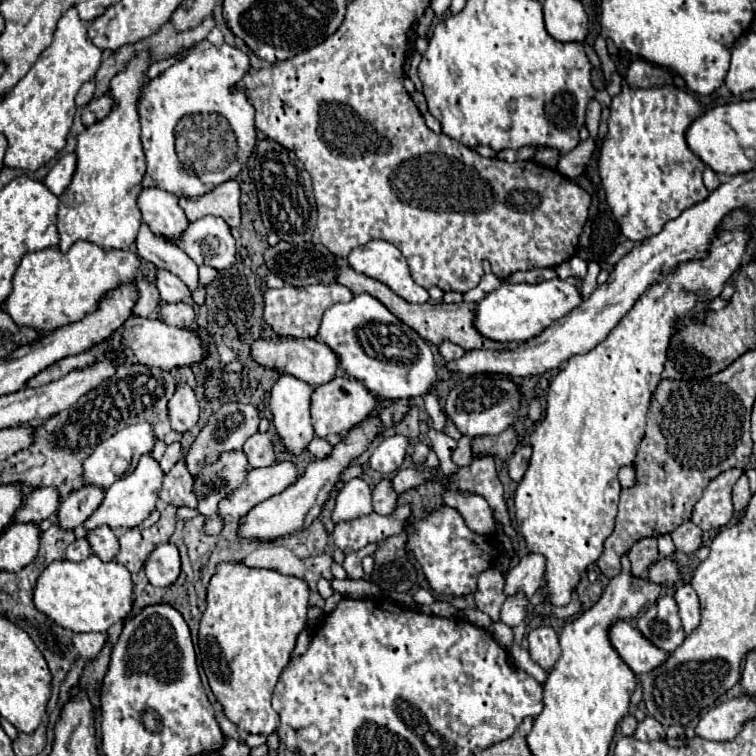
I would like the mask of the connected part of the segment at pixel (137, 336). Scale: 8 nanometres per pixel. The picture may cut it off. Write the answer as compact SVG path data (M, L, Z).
M131 317L127 319L121 329L115 331L113 335L113 349L121 349L123 361L133 361L141 363L147 367L159 367L159 369L175 369L175 367L189 367L195 365L203 359L207 359L209 351L203 345L201 337L195 331L189 329L179 329L179 327L169 327L163 321L157 319L143 319L143 317Z

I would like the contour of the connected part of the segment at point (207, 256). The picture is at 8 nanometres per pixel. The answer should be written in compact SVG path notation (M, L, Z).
M207 215L207 217L201 217L201 219L189 223L189 227L175 241L175 245L181 251L185 251L199 267L209 265L213 269L229 269L235 263L235 239L231 237L229 225L221 217Z

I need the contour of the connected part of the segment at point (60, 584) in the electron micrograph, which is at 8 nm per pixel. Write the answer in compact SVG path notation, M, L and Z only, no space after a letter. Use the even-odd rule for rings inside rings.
M89 555L85 561L53 561L37 579L33 591L35 607L65 629L75 633L107 631L113 623L127 619L133 613L133 579L125 565L117 561L101 561Z

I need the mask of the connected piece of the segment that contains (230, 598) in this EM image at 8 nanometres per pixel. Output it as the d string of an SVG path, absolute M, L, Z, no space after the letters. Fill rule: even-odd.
M221 563L215 577L207 587L207 609L199 623L199 649L201 665L209 679L209 687L217 701L223 705L223 713L241 731L271 735L279 725L279 715L271 707L273 689L291 659L295 639L305 627L309 587L305 579L287 577L271 569L249 569L245 565Z

